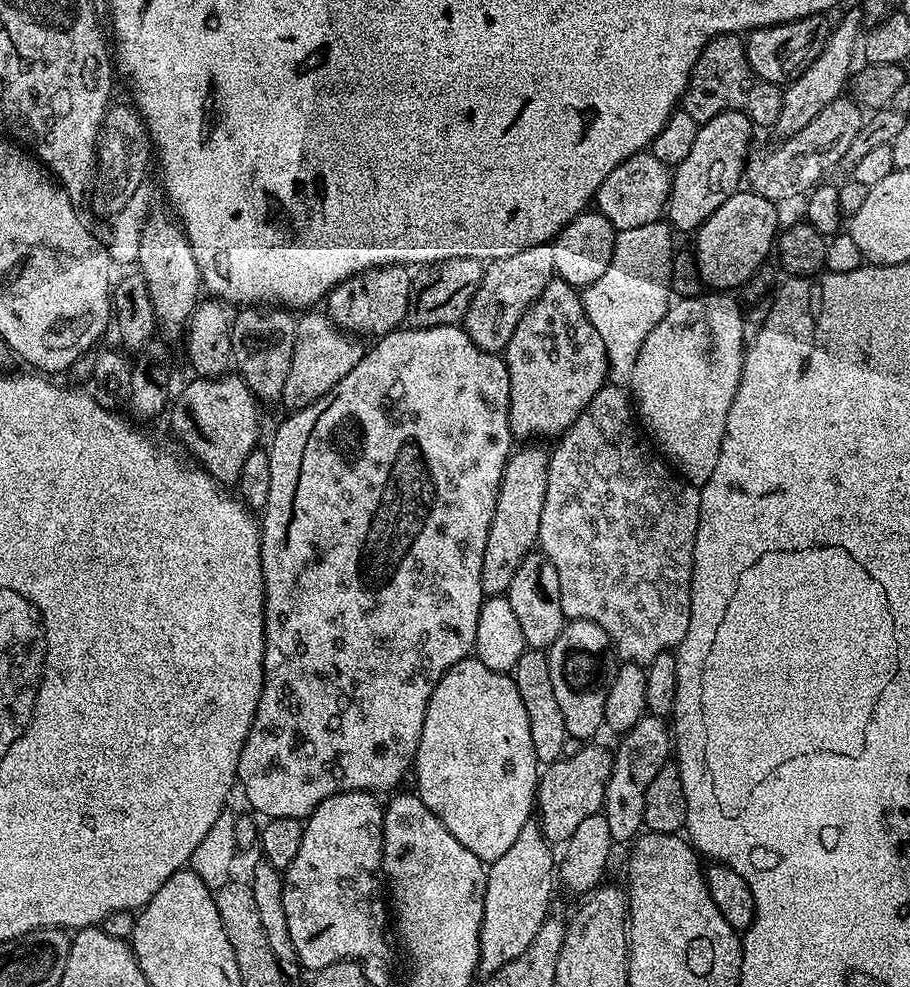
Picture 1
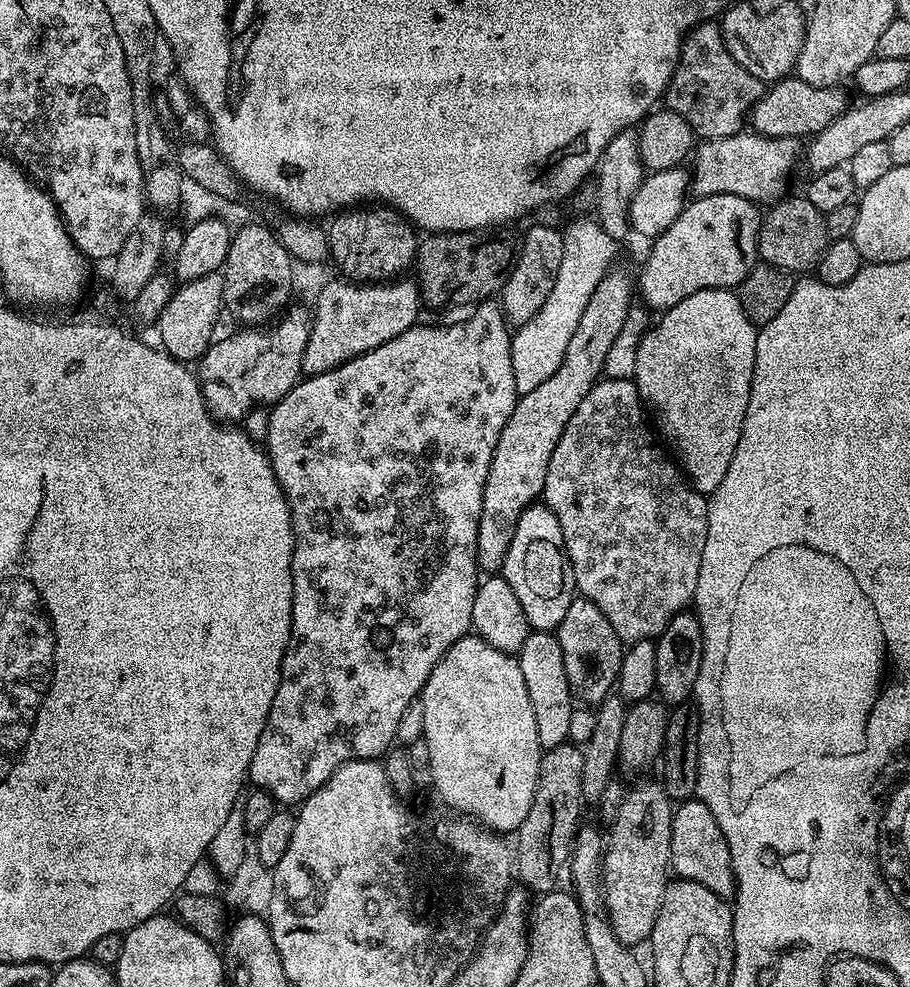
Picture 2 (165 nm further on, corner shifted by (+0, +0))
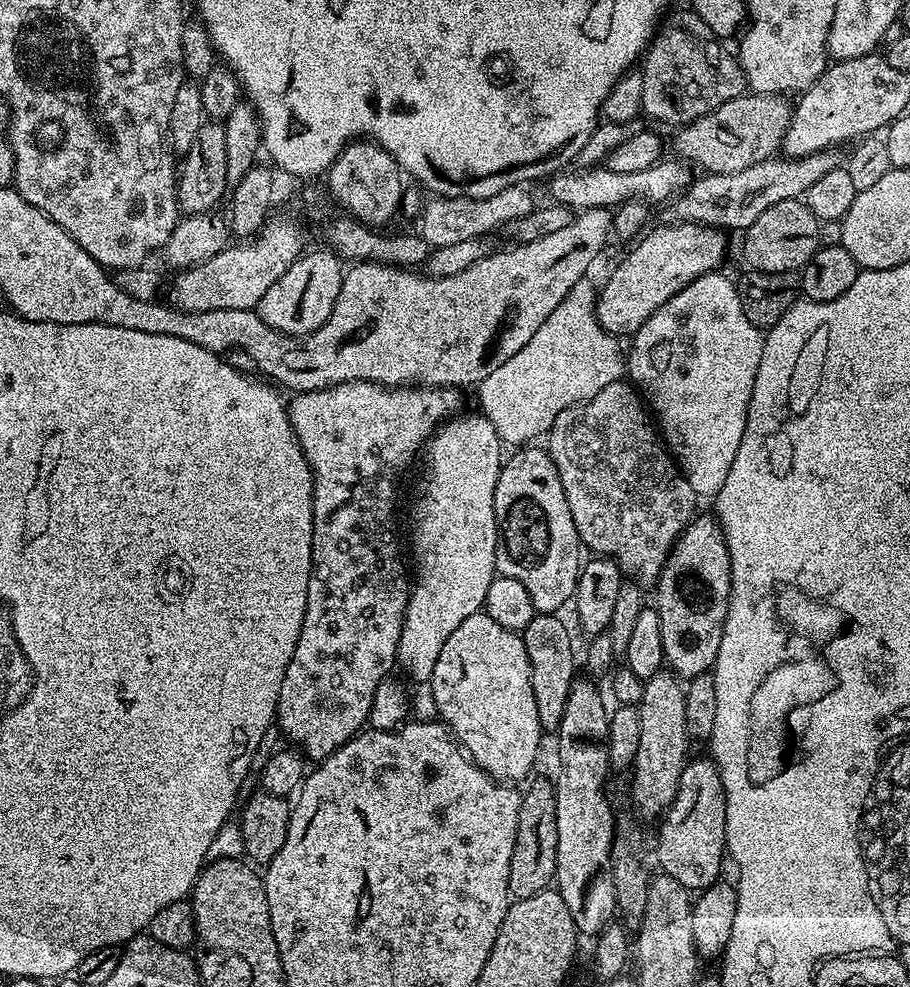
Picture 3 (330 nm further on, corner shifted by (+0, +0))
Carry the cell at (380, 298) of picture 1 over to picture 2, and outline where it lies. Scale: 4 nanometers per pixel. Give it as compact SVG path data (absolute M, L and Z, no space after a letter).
M353 206L331 217L327 225L330 260L340 267L339 275L353 282L391 282L413 267L418 232L407 216L387 206Z

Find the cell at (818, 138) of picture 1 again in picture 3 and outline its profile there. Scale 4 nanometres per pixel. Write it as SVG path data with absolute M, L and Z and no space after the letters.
M679 158L661 159L659 164L646 170L638 170L634 174L618 174L607 166L582 168L579 170L561 170L547 181L552 191L551 198L557 205L564 205L571 210L585 208L615 209L618 204L628 200L642 200L649 205L667 205L677 194L684 191L694 179L694 172L685 161Z

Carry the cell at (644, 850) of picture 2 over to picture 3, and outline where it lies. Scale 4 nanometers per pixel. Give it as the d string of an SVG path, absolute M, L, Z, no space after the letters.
M662 670L656 676L651 676L644 681L642 702L638 705L642 718L642 731L638 741L638 754L632 763L632 804L636 812L646 819L655 821L663 817L668 811L668 805L674 802L674 794L678 794L678 782L682 778L682 770L690 759L688 747L690 741L686 734L686 698L684 697L685 685L671 671Z

